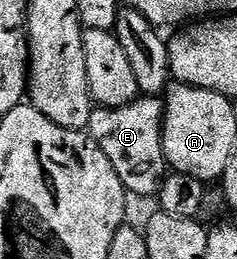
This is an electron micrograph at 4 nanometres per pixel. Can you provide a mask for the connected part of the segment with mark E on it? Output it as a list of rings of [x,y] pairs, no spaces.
[[[140,96],[122,106],[120,110],[95,108],[89,116],[86,133],[109,156],[113,172],[121,176],[121,184],[128,195],[154,199],[169,173],[165,148],[163,147],[164,103],[155,96]]]

